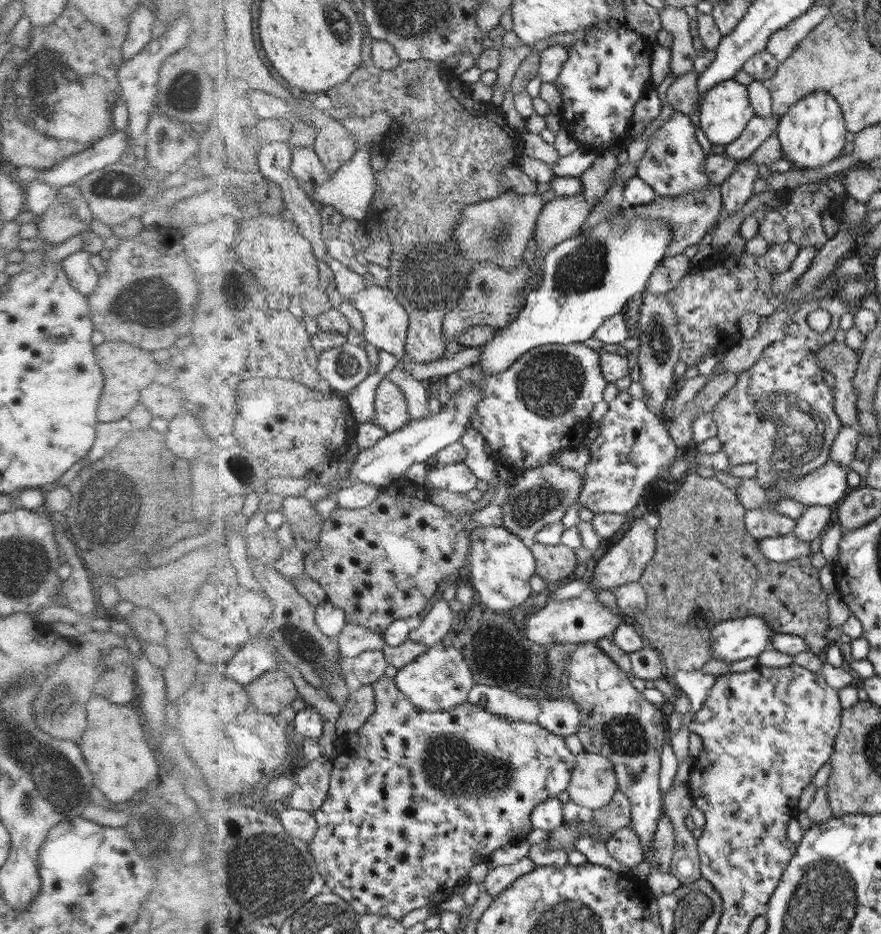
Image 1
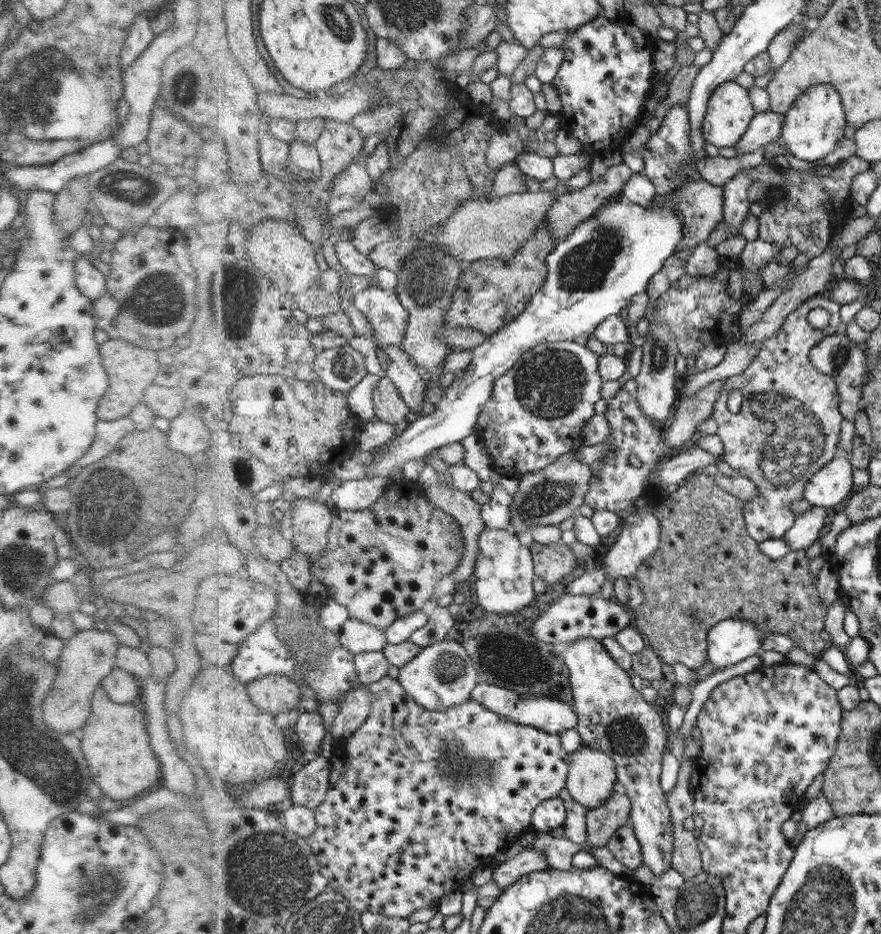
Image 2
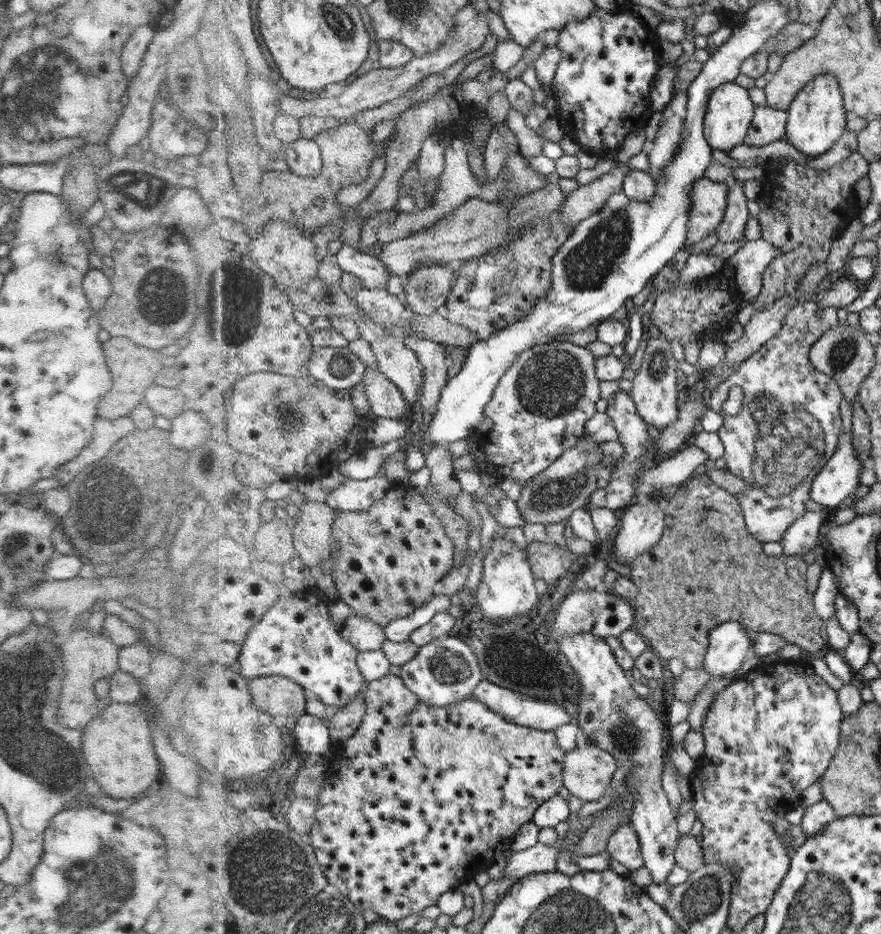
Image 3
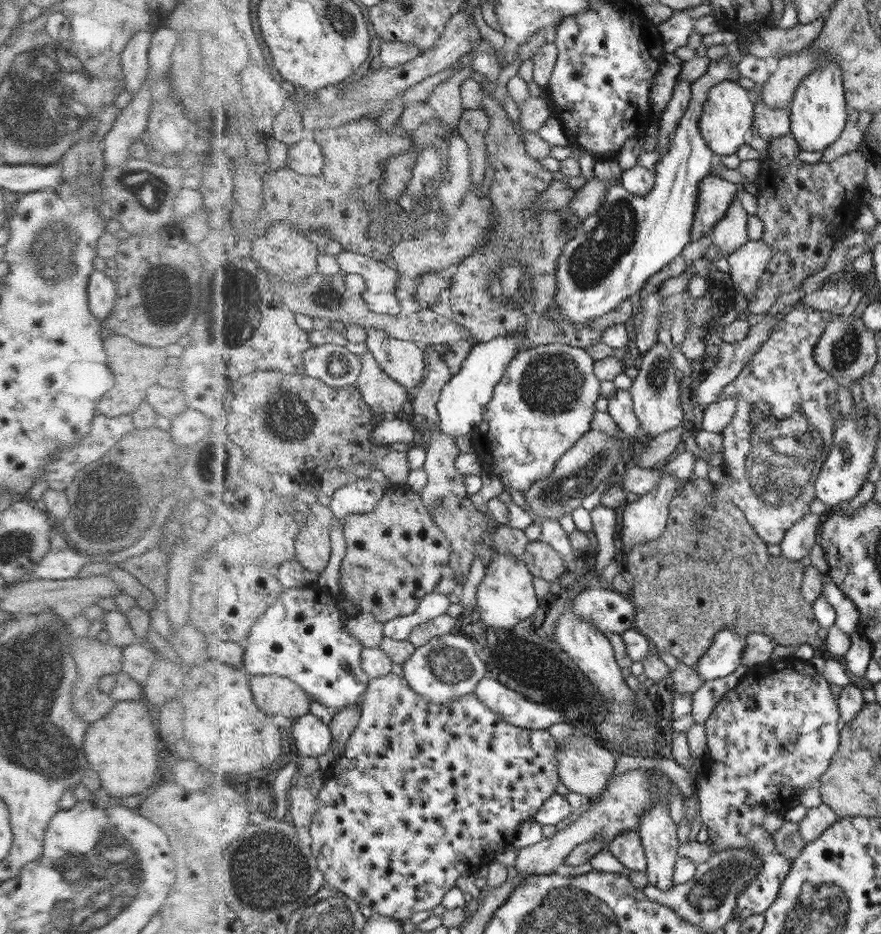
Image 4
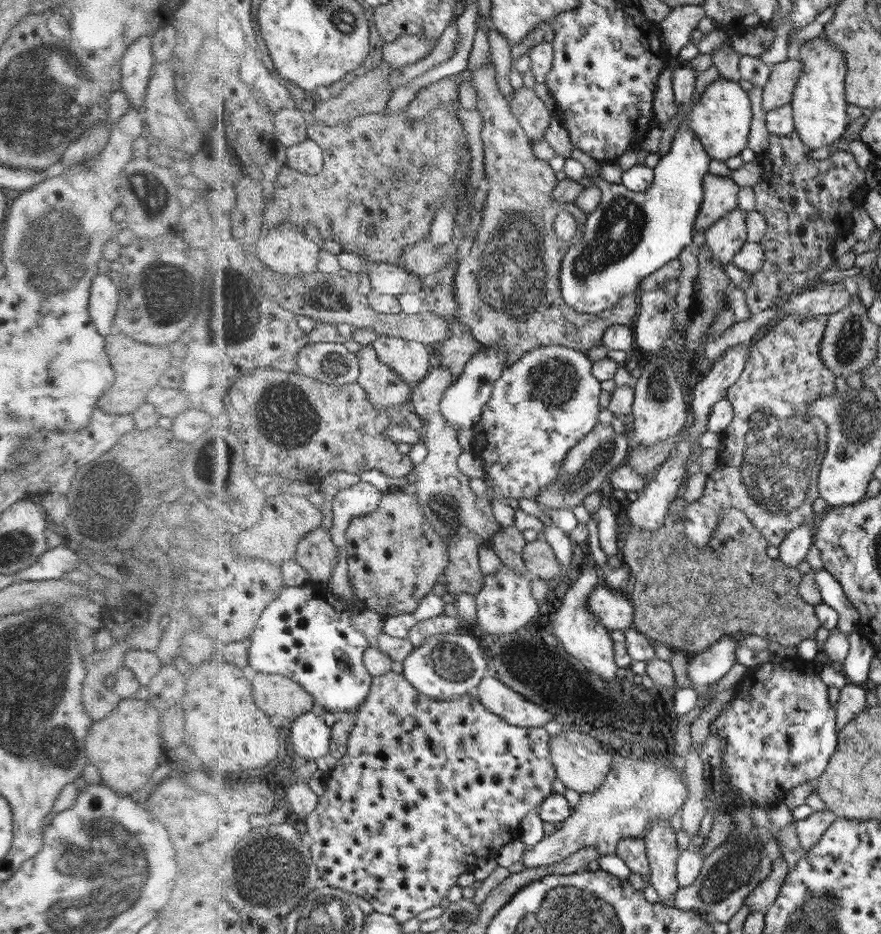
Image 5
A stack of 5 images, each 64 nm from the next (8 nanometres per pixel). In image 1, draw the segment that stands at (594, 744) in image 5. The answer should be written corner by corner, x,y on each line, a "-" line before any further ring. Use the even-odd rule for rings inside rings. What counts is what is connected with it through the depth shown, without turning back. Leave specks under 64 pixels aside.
591,752
576,755
576,768
569,782
568,794
583,811
610,805
616,792
616,768
604,754

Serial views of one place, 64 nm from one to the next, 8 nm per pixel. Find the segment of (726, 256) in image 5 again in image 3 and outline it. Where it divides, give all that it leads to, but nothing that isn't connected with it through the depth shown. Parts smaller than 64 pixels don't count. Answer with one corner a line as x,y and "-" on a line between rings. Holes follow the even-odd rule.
731,180
728,206
725,210
725,218
715,230
718,241
734,242
741,240
745,236
745,226
750,217
748,207
746,207
747,198
744,195
744,181

